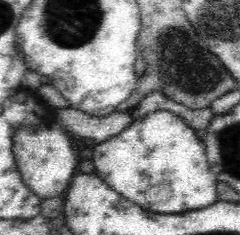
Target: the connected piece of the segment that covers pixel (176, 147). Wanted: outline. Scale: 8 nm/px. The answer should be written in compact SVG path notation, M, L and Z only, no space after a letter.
M158 110L135 119L127 129L94 146L94 174L113 191L155 213L185 213L217 203L218 180L209 166L206 144L186 121Z

